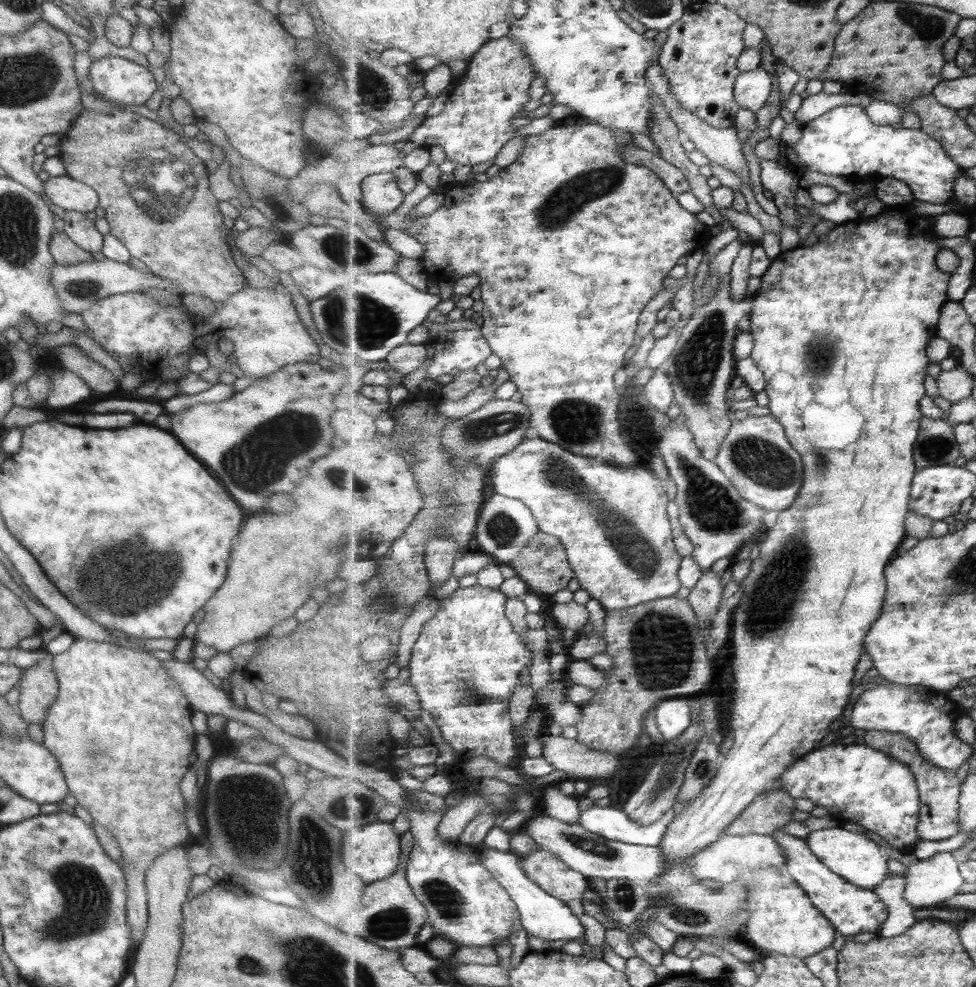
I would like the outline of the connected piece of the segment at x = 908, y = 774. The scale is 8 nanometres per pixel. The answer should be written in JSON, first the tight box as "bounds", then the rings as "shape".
{"bounds":[782,741,923,852],"shape":[[[829,741],[798,761],[782,778],[794,798],[809,798],[826,807],[836,819],[850,820],[878,833],[893,848],[907,852],[923,840],[920,834],[922,800],[916,773],[893,755],[867,744]]]}

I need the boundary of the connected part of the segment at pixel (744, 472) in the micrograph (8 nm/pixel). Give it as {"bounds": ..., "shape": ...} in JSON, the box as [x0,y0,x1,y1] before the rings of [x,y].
{"bounds":[716,414,805,512],"shape":[[[750,414],[745,419],[736,420],[716,462],[746,500],[766,508],[768,512],[788,510],[799,498],[805,483],[803,456],[792,444],[784,424],[772,414]]]}

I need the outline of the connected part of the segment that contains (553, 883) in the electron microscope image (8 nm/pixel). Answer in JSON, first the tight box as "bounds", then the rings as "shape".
{"bounds":[522,847,591,903],"shape":[[[537,847],[522,859],[526,874],[538,883],[548,894],[556,896],[564,903],[584,898],[586,890],[591,888],[591,879],[584,873],[570,868],[554,852]]]}

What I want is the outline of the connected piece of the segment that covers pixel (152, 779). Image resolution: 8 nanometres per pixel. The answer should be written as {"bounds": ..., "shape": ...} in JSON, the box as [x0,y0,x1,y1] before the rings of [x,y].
{"bounds":[42,639,197,946],"shape":[[[76,639],[68,650],[54,655],[52,663],[59,692],[42,724],[42,744],[58,760],[77,804],[105,827],[121,848],[120,866],[125,872],[128,892],[127,923],[133,946],[139,946],[149,925],[149,899],[143,879],[146,869],[159,854],[191,836],[180,781],[192,766],[188,756],[195,750],[197,734],[190,721],[193,710],[178,683],[164,669],[164,662],[142,648]]]}

